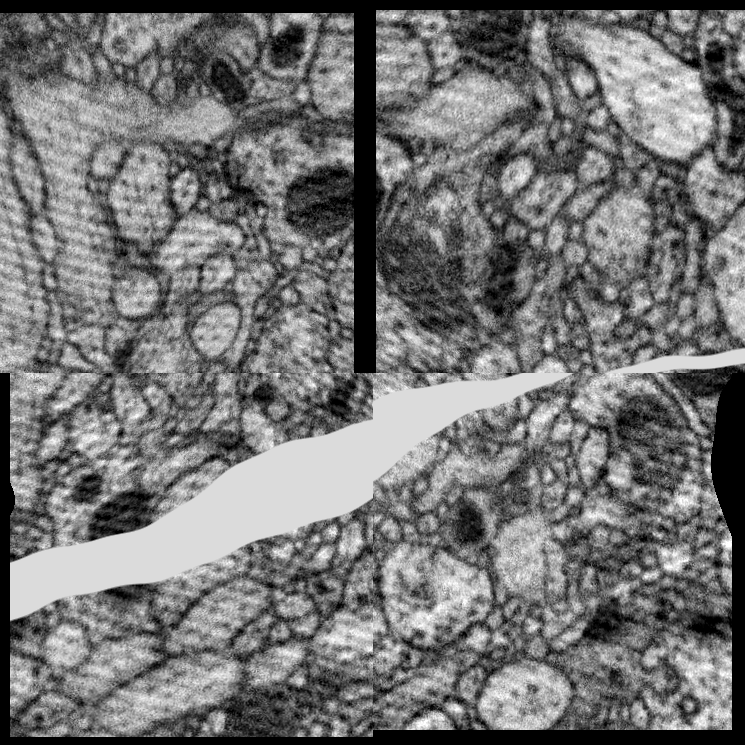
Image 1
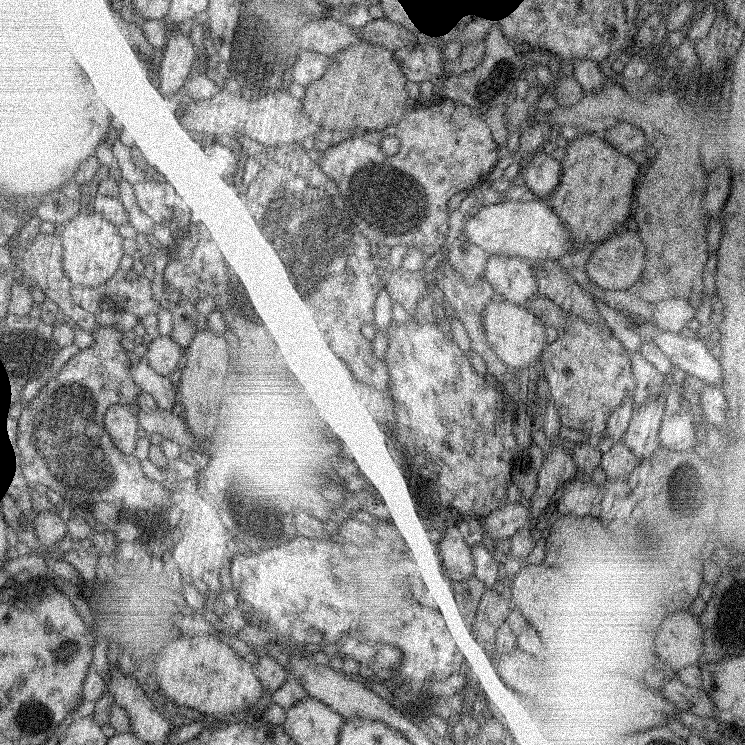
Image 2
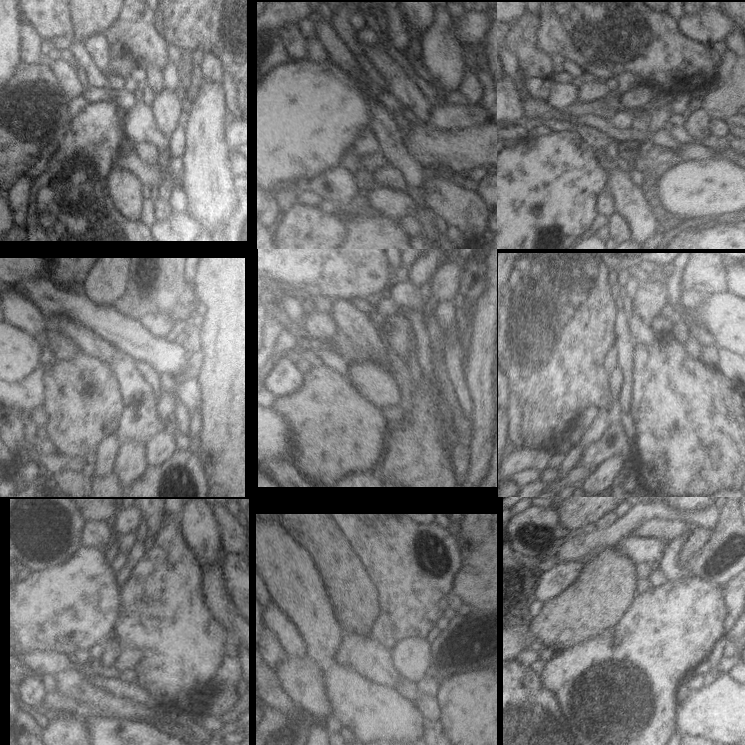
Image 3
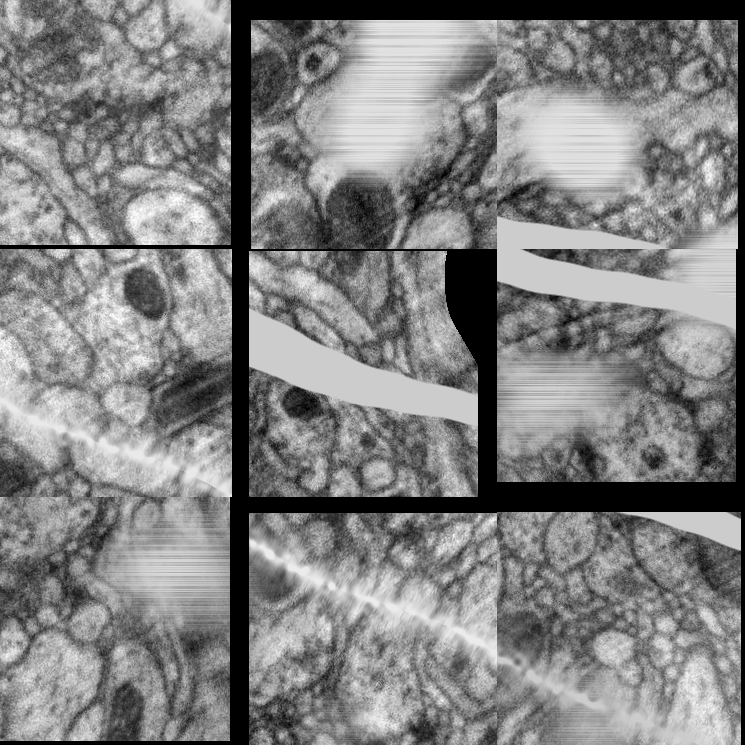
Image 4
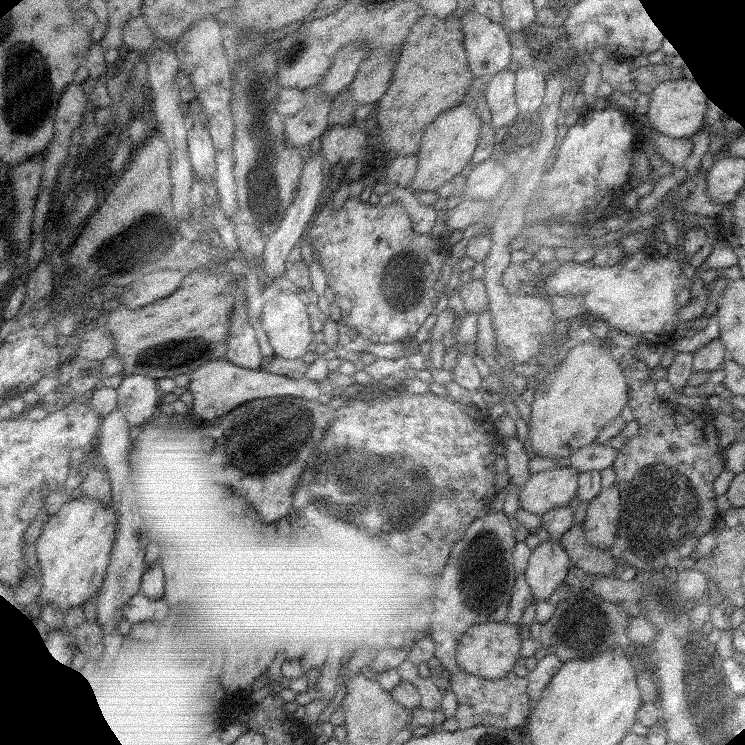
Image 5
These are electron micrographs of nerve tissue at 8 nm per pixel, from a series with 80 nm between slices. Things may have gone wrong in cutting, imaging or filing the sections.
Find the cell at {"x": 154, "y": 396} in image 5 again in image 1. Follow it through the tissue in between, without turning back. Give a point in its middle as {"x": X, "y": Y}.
{"x": 185, "y": 189}

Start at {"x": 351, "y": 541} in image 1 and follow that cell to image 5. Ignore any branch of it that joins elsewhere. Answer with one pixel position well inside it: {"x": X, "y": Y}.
{"x": 486, "y": 179}

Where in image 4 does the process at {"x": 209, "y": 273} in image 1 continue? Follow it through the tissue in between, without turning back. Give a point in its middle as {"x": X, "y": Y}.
{"x": 256, "y": 300}

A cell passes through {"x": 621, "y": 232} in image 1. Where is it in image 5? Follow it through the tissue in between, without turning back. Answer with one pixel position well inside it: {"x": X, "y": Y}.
{"x": 491, "y": 650}

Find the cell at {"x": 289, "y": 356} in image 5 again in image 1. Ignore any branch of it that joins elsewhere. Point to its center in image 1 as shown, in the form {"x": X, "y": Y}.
{"x": 215, "y": 330}

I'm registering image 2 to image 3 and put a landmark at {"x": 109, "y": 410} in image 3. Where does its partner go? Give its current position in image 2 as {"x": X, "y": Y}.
{"x": 618, "y": 391}

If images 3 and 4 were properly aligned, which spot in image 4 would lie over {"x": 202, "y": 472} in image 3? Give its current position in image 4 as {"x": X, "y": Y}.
{"x": 172, "y": 283}

